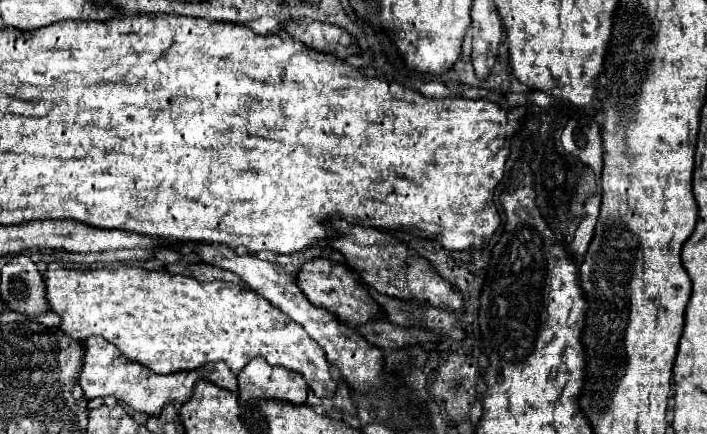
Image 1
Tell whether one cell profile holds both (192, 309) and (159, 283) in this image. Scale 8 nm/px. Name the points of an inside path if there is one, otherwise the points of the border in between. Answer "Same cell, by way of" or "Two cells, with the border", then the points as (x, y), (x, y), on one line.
Same cell, by way of (184, 301)

